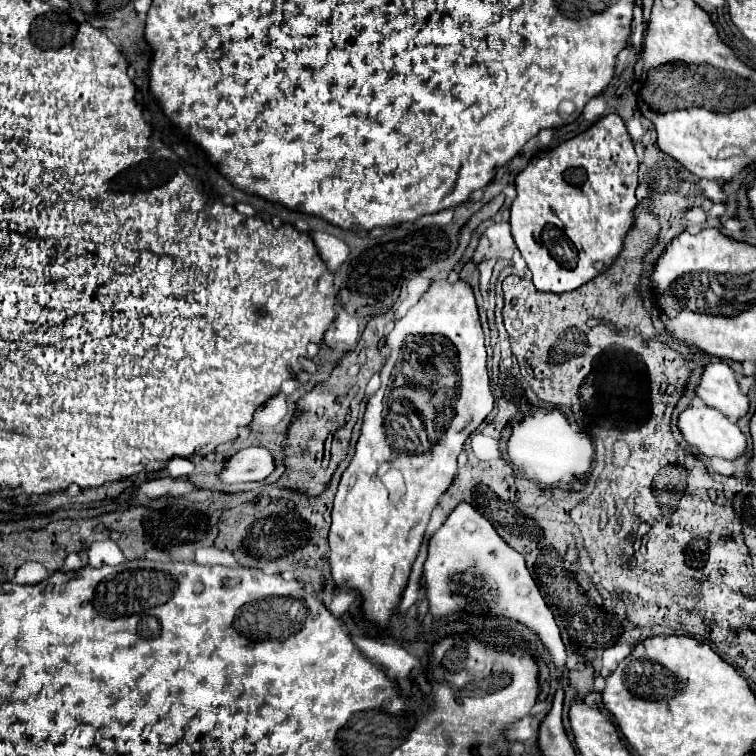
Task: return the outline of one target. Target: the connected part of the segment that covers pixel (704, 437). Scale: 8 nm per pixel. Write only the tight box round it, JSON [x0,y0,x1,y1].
[678,406,746,460]

